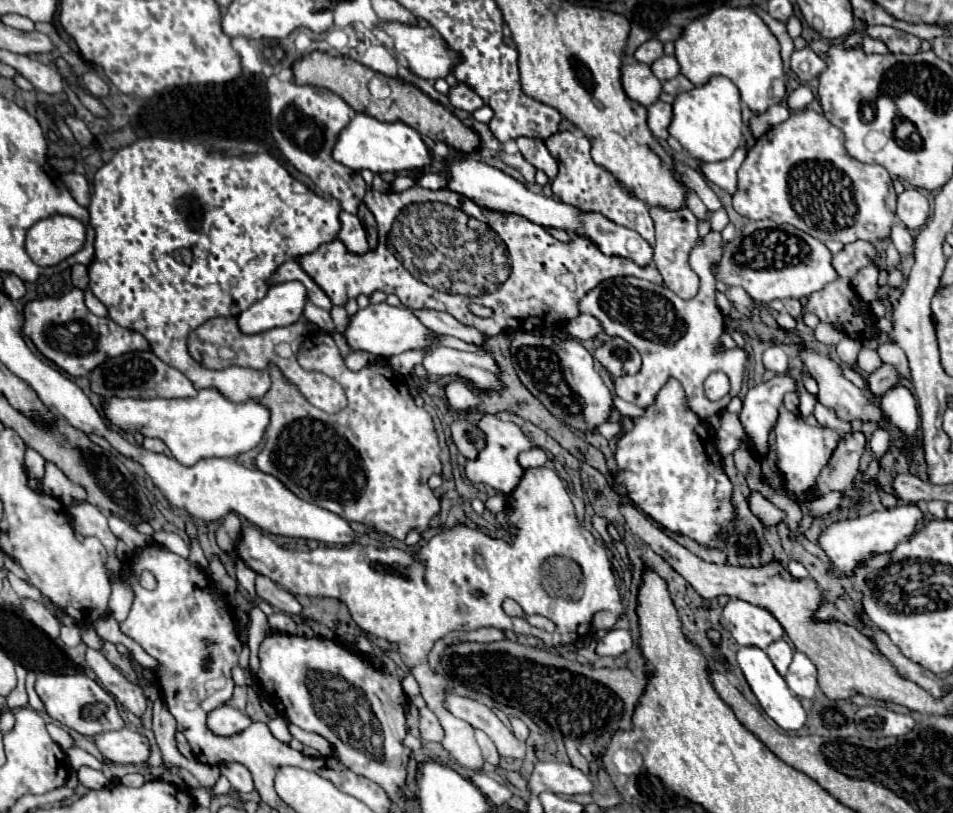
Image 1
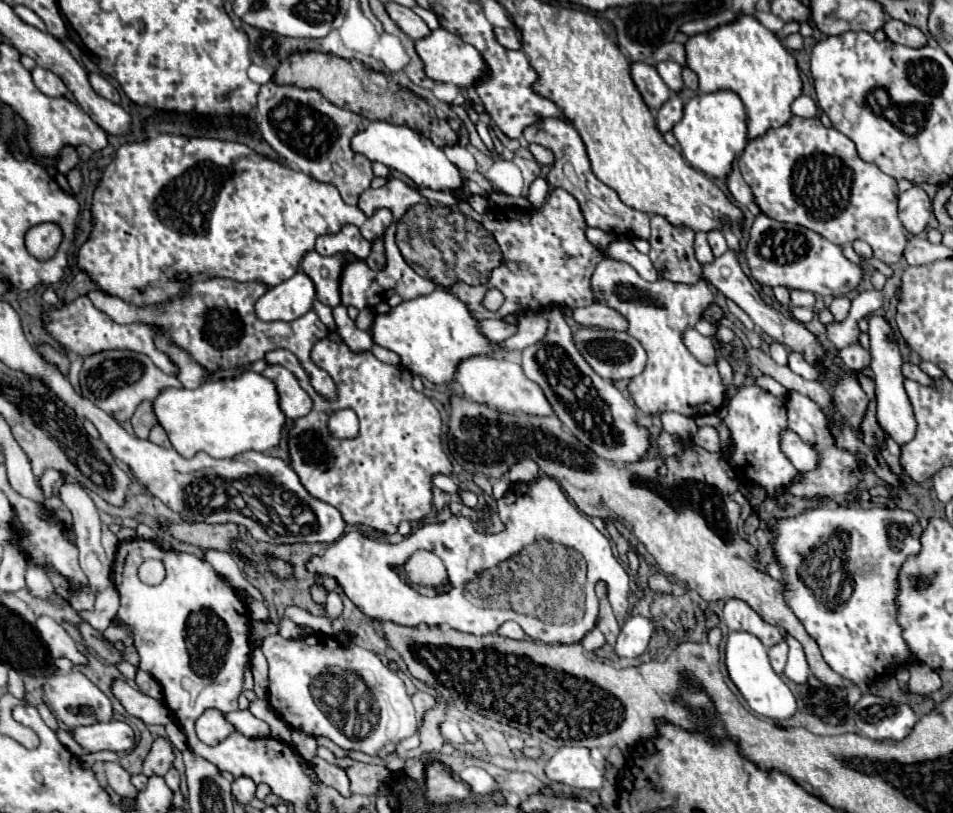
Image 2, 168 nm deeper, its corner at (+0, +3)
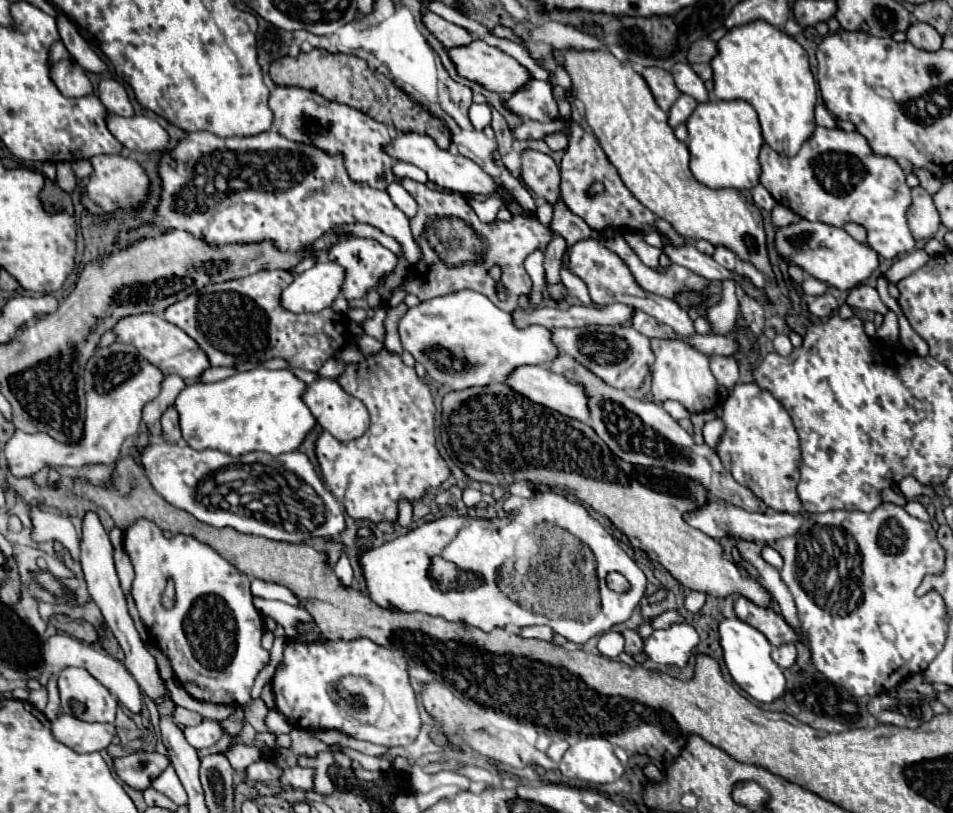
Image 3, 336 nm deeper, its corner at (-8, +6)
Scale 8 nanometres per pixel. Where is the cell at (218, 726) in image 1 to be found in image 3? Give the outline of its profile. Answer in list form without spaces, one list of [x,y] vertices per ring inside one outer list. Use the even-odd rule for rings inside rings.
[[[204,718],[198,726],[186,726],[184,728],[184,738],[188,740],[190,746],[194,746],[196,750],[202,748],[210,748],[214,746],[220,738],[222,738],[222,728],[218,726],[218,722]]]

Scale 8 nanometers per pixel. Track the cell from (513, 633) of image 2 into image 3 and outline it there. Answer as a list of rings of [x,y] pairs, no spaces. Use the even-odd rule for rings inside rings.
[[[528,626],[528,628],[522,628],[520,634],[524,638],[538,638],[544,642],[552,642],[552,636],[554,636],[554,632],[548,626]]]

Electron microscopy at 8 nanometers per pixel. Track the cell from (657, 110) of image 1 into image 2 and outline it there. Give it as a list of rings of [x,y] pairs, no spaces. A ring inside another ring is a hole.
[[[670,95],[670,99],[660,107],[660,111],[658,111],[658,115],[656,115],[656,125],[658,125],[658,131],[664,135],[664,133],[668,133],[678,121],[680,121],[680,117],[682,117],[682,107],[684,107],[684,103],[682,103],[682,99],[678,97],[678,95]]]

